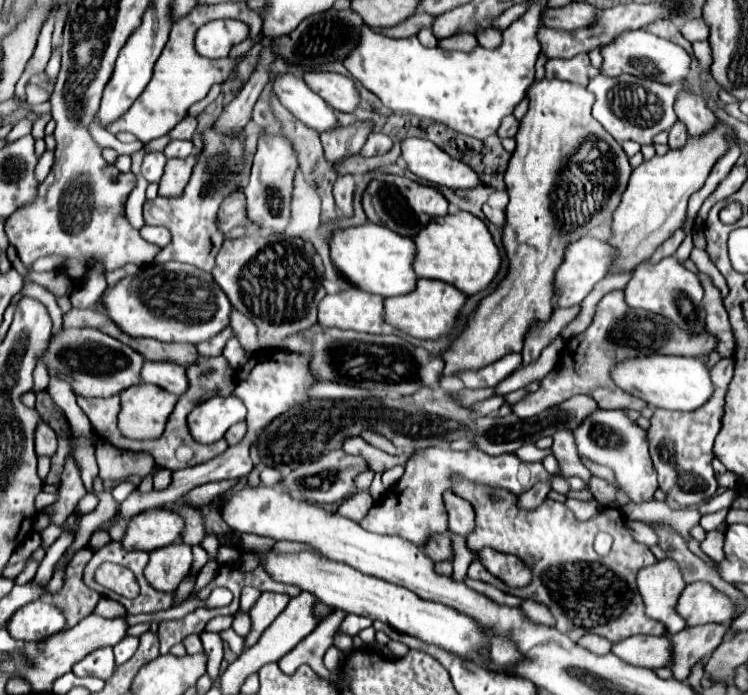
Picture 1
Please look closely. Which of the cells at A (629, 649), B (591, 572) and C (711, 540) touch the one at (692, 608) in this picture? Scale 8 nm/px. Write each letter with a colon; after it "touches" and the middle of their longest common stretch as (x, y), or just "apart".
A: apart
B: apart
C: apart

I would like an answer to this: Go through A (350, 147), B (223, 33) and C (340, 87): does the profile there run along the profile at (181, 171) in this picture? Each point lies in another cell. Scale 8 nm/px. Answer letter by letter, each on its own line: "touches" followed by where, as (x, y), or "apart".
A: apart
B: apart
C: apart

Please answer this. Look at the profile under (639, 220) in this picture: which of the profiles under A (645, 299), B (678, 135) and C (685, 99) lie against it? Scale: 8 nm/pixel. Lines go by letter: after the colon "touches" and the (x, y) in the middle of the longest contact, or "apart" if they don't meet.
A: touches (640, 263)
B: touches (681, 146)
C: touches (704, 133)

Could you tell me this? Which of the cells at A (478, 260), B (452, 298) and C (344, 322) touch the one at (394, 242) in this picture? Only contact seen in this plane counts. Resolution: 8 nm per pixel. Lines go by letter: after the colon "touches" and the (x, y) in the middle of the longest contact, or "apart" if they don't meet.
A: touches (414, 258)
B: touches (404, 293)
C: touches (368, 292)

